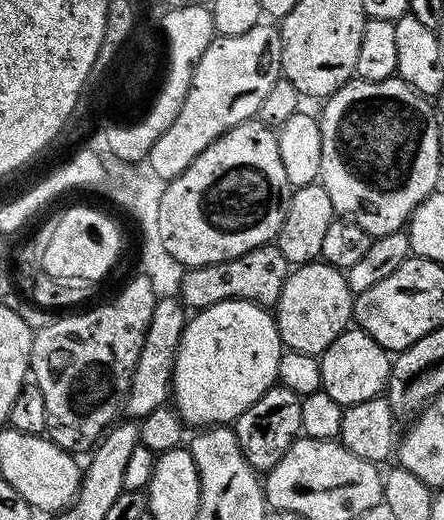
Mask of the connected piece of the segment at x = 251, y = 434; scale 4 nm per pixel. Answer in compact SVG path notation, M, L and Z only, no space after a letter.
M274 385L246 413L242 413L236 418L234 430L238 437L238 445L242 445L242 453L246 461L258 473L267 473L282 461L286 449L295 439L301 438L302 432L302 405L301 396L296 395L290 389Z

